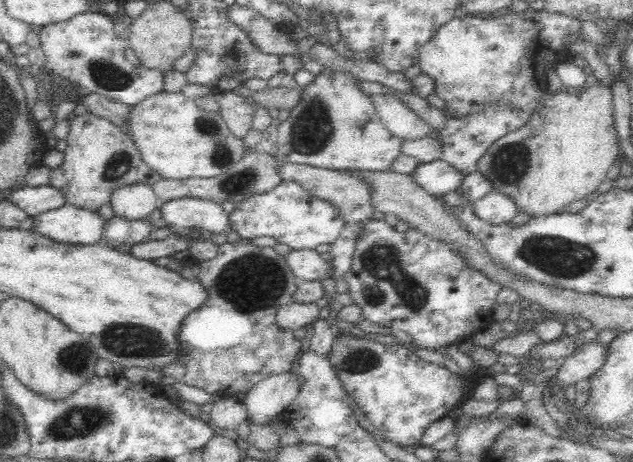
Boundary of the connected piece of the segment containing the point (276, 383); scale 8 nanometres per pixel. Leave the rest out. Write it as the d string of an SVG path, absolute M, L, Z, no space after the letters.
M295 368L266 374L243 397L249 422L264 424L270 418L280 417L288 402L296 397L301 382Z

